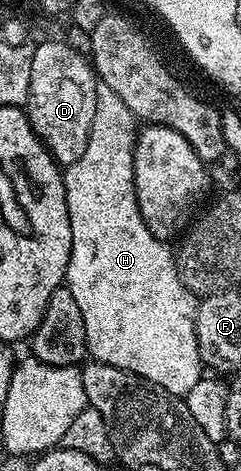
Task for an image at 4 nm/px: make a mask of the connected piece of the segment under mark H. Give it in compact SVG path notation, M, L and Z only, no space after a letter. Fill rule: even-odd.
M99 84L96 91L96 115L92 119L92 131L88 131L88 143L84 147L84 155L80 155L80 159L76 159L76 163L67 166L62 175L66 202L68 203L68 219L72 227L72 251L70 252L70 262L66 268L65 284L72 291L73 297L76 298L76 304L80 306L80 315L84 315L86 351L93 360L108 363L112 367L120 367L124 371L132 371L136 375L148 379L148 383L156 383L160 387L164 387L164 391L185 398L186 393L192 391L192 387L196 387L196 383L204 376L200 347L196 343L196 323L194 322L198 314L199 298L195 297L192 291L188 291L188 287L184 287L178 269L174 266L175 250L169 249L171 246L167 242L152 235L152 231L148 231L148 227L140 215L136 187L134 186L134 142L136 140L134 125L136 126L136 119L132 115L132 111L128 111L128 107L124 107L124 99L120 99L120 95L116 95L116 91L112 91L112 87Z

